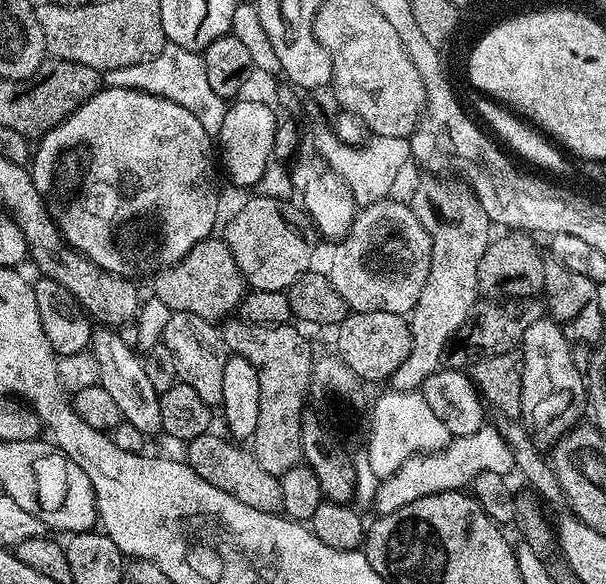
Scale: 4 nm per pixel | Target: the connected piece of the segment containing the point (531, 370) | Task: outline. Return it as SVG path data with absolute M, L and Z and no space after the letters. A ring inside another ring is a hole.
M551 318L539 319L523 333L523 341L518 348L523 365L521 420L540 449L551 448L565 432L577 426L588 403L585 376L574 365L572 345L561 329Z

